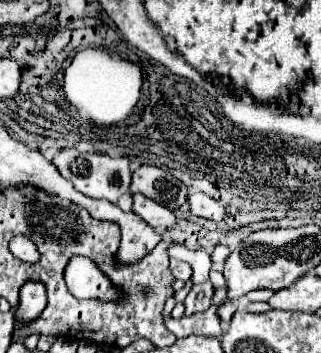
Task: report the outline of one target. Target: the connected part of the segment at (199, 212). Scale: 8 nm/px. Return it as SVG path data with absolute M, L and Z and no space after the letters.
M201 192L189 194L189 206L195 216L227 216L225 206L221 206L217 200Z

